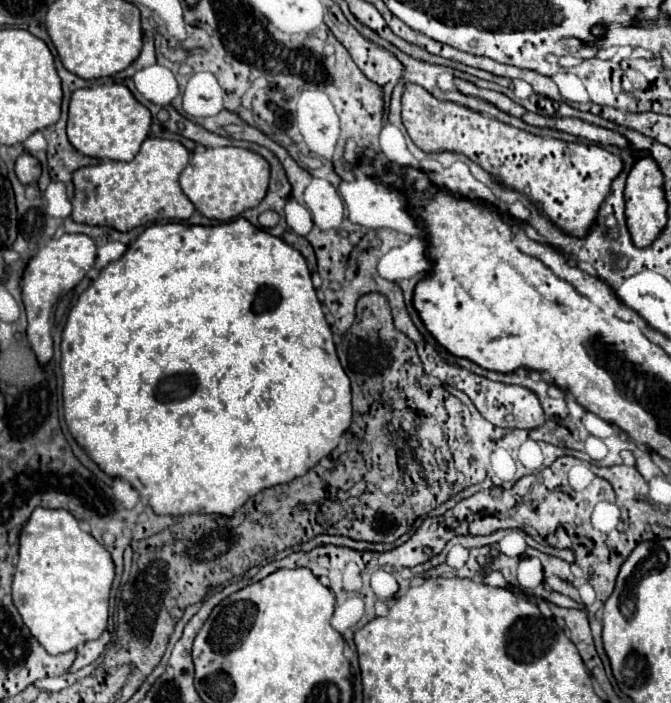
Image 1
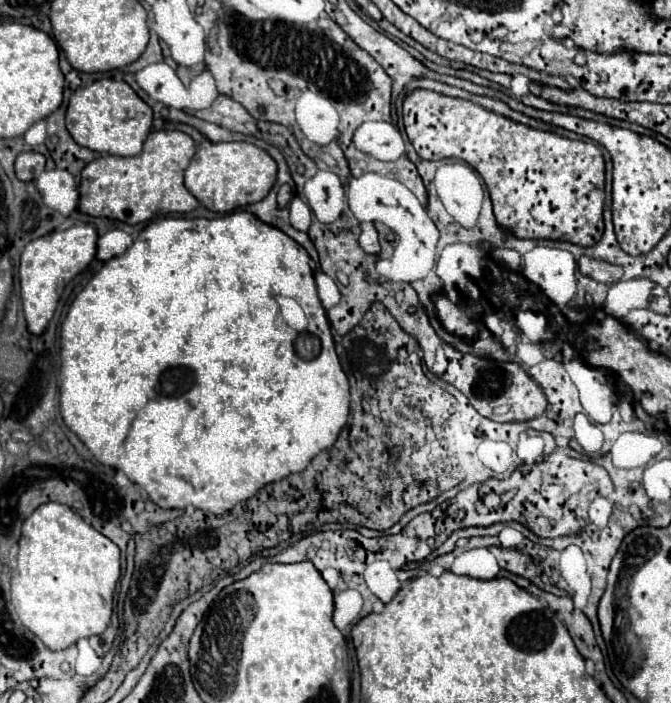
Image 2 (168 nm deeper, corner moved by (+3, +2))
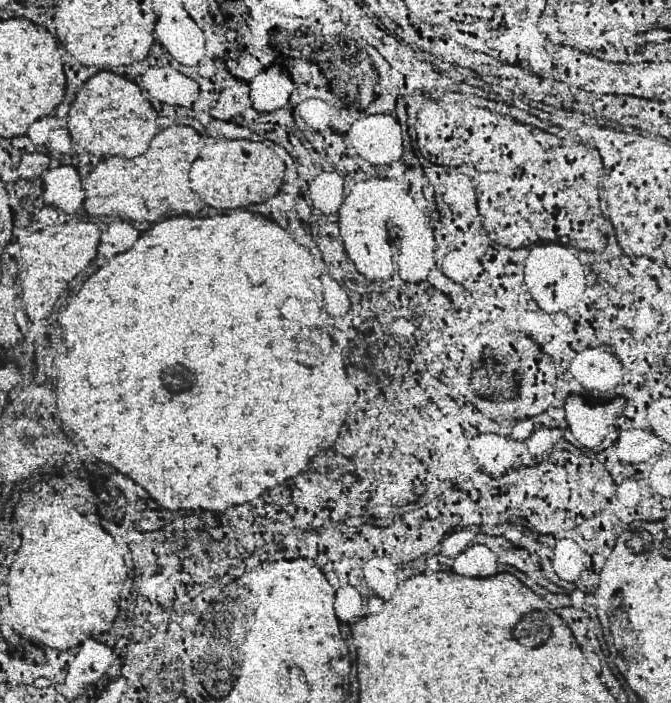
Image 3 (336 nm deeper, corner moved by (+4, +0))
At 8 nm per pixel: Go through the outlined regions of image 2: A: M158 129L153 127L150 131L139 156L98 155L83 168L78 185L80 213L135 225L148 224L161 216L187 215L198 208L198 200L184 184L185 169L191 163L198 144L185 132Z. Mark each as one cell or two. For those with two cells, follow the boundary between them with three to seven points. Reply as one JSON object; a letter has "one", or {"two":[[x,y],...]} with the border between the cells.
{"A":"one"}

